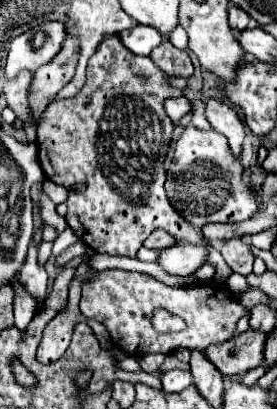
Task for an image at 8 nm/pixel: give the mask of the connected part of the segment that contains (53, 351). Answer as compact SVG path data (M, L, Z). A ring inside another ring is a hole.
M75 279L69 285L69 303L63 313L59 313L43 331L43 339L37 349L37 361L39 363L53 363L57 361L63 351L69 347L69 337L73 331L73 325L79 321L85 321L85 315L79 311L79 299L81 299L81 283L85 279Z

